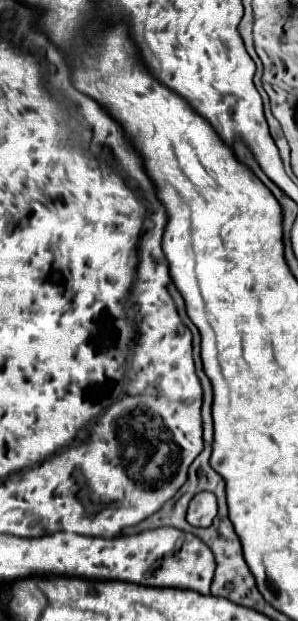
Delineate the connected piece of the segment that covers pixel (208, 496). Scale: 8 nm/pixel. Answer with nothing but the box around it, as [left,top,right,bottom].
[187,493,217,527]

